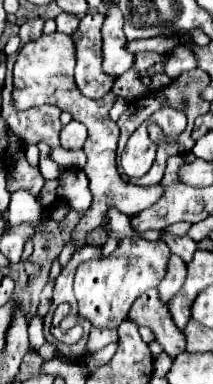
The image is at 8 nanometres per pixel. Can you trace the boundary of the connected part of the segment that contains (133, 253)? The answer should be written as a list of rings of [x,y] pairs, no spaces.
[[[124,238],[120,242],[120,246],[116,248],[114,254],[110,254],[108,258],[100,258],[100,260],[88,260],[84,264],[78,266],[76,270],[76,278],[74,278],[74,296],[78,300],[78,316],[92,322],[94,326],[102,326],[102,328],[118,328],[120,322],[126,318],[132,306],[132,302],[150,288],[158,288],[158,284],[164,280],[166,268],[168,268],[168,246],[164,240],[156,240],[156,242],[148,242],[142,238]]]

